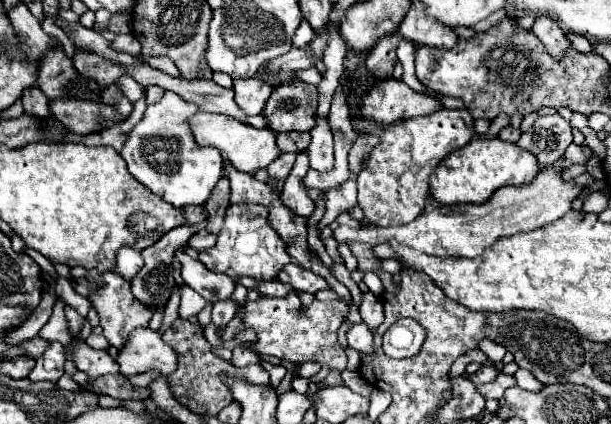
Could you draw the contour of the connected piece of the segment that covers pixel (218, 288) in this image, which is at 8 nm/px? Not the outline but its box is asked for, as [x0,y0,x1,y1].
[175,249,235,303]

